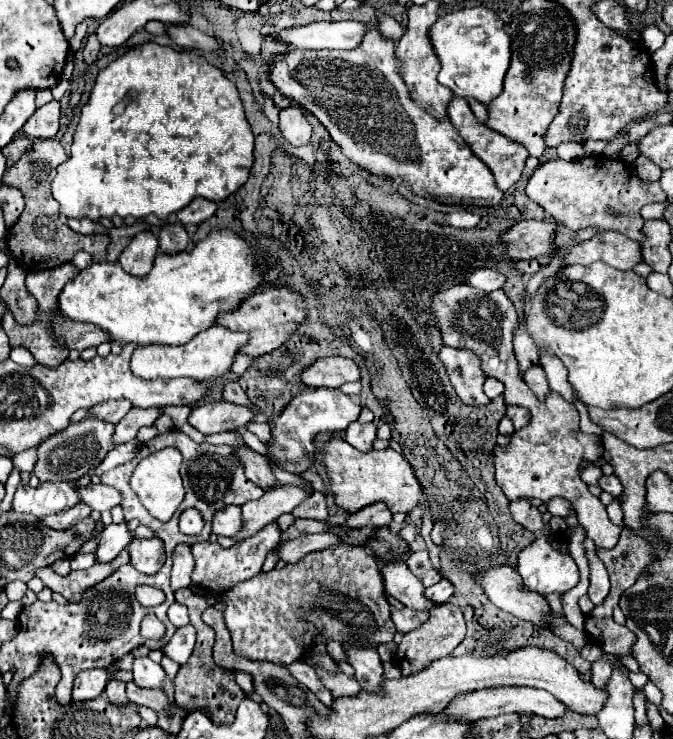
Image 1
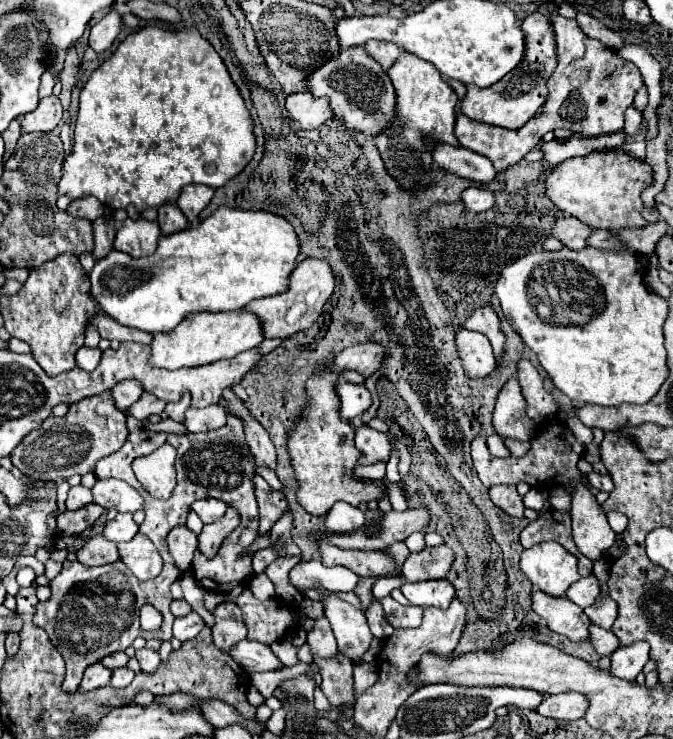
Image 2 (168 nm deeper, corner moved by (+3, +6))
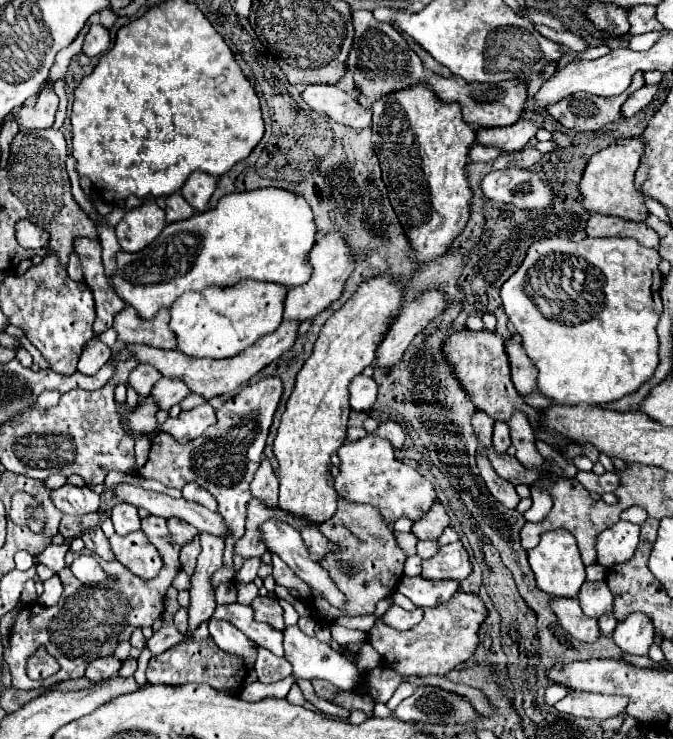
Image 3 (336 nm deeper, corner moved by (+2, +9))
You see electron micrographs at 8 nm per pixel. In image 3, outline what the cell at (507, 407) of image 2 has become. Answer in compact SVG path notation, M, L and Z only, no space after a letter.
M494 421L492 443L494 443L494 449L498 453L506 453L506 449L510 447L512 439L510 439L510 429L508 429L508 423L506 421Z

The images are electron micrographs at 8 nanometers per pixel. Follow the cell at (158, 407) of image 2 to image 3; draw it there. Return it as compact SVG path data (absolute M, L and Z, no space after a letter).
M160 379L150 391L150 395L158 403L158 407L164 411L168 411L172 405L180 403L188 393L190 393L190 389L182 381L172 381L172 379Z

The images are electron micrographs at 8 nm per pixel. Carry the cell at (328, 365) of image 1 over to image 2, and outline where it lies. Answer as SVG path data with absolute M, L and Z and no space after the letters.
M363 342L363 344L355 344L345 348L343 352L337 354L337 358L333 360L333 370L337 372L347 372L347 370L357 370L361 372L365 378L369 378L371 374L375 374L385 360L387 352L383 350L383 346L379 342Z

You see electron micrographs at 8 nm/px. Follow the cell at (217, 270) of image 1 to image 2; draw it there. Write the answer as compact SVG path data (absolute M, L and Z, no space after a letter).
M221 206L209 218L195 228L161 236L159 246L153 254L143 258L131 258L125 252L111 250L109 256L95 262L93 276L93 298L101 310L113 316L119 324L137 328L143 332L169 332L185 314L193 312L223 312L239 310L255 298L265 298L289 290L289 278L295 270L299 256L299 238L293 226L279 214L265 210L237 210Z

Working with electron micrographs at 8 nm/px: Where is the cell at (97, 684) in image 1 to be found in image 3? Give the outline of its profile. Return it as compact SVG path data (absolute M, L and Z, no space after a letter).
M112 655L112 657L104 657L104 659L94 659L88 667L86 667L86 677L94 683L102 683L106 679L112 679L114 675L118 675L120 669L120 661Z

